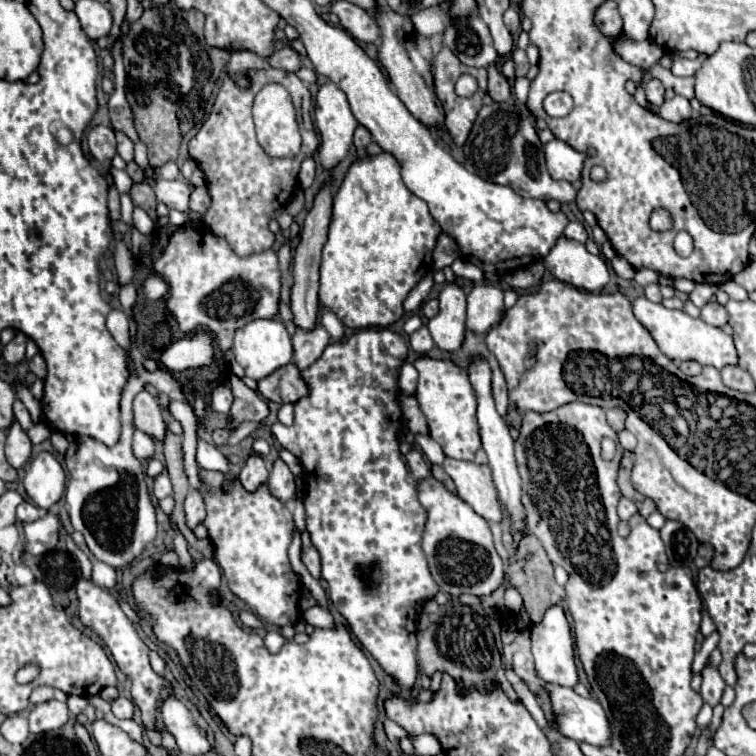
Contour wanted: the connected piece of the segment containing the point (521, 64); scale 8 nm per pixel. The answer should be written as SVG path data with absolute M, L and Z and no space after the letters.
M515 48L515 50L513 50L513 54L511 54L511 58L513 58L513 62L515 62L515 76L517 76L517 78L525 76L525 74L527 74L527 70L529 70L529 60L527 60L525 50Z

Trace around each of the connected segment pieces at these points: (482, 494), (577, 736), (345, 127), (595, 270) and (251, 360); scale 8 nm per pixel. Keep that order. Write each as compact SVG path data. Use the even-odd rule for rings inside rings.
M445 458L443 470L453 478L459 498L465 500L479 516L483 516L487 522L501 522L507 518L505 508L497 498L497 488L493 486L489 466Z
M545 684L547 702L557 714L557 728L575 742L605 746L609 742L609 722L595 698L583 698L571 688Z
M333 82L323 84L317 92L315 122L323 144L319 148L321 164L325 168L333 168L339 160L345 158L353 140L353 132L359 126L351 114L347 96Z
M561 236L543 262L557 280L587 292L601 292L609 282L603 256L591 254L585 244L573 242L573 238Z
M253 320L245 324L235 332L235 344L231 350L235 354L235 360L245 368L245 374L253 380L261 380L293 360L291 338L279 320Z

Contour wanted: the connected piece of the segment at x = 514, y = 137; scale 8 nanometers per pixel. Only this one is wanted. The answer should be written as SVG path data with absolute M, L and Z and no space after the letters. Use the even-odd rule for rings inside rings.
M515 100L503 104L483 106L479 116L471 128L471 134L465 144L467 158L471 160L475 174L501 184L509 186L523 198L541 198L541 200L559 200L559 202L573 202L577 192L565 180L553 180L545 168L545 152L543 144L531 124L531 114L525 106L519 106ZM527 164L527 172L525 172Z

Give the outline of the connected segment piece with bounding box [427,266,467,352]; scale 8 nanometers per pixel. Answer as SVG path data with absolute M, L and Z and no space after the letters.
M443 268L447 276L446 287L439 294L439 312L430 319L427 328L435 344L445 350L453 352L461 346L465 334L467 296L455 280L451 268Z

